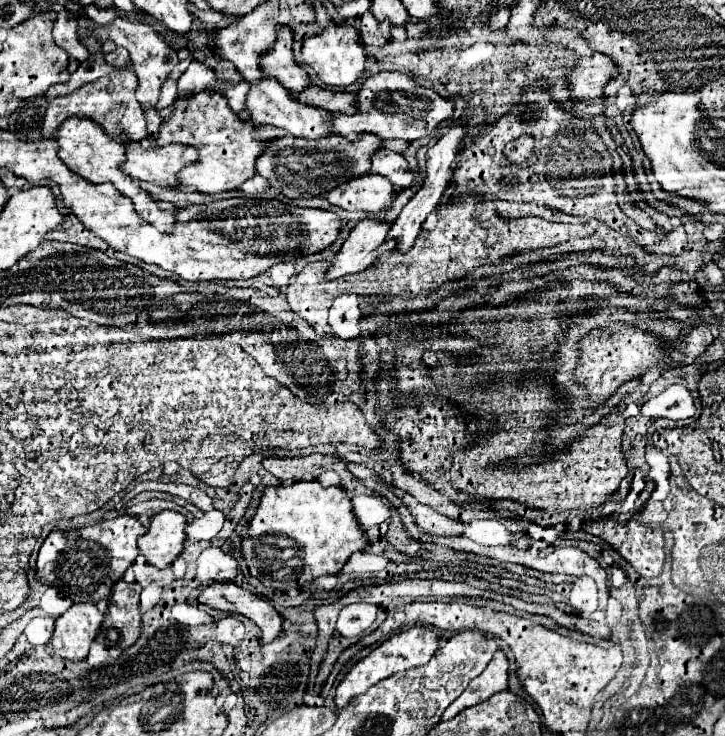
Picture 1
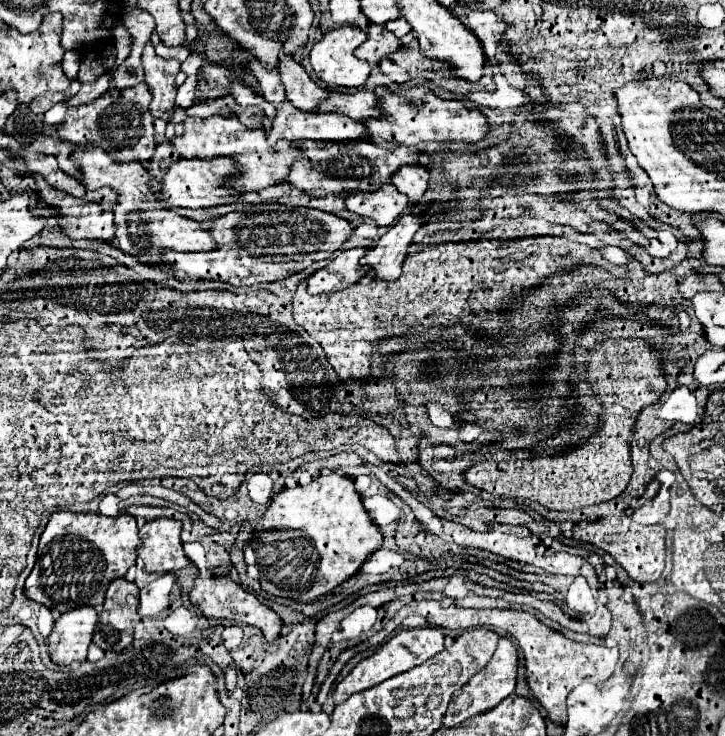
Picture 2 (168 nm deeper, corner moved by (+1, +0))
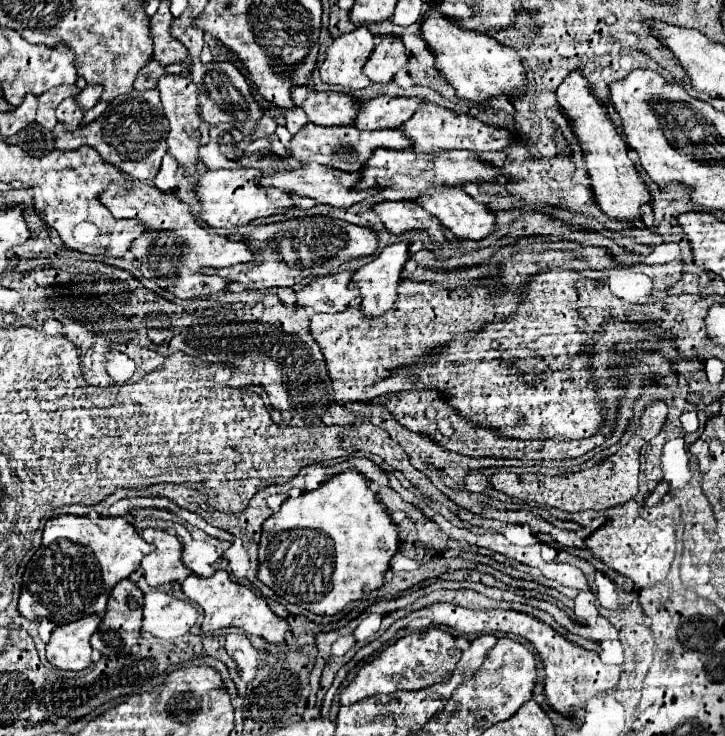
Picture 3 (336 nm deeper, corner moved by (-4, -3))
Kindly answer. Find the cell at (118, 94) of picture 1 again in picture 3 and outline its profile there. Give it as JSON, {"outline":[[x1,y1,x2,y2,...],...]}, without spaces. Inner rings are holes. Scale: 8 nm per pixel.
{"outline":[[156,89,150,91,132,91,118,95,112,103,108,103,106,111,86,127,78,127,74,133,66,133,62,123,52,131,56,137,58,149,80,149,92,147,100,153,104,163,118,167,138,181,152,181,160,171,160,163,164,153,168,151,166,135,168,135,168,119,162,111,160,93]]}

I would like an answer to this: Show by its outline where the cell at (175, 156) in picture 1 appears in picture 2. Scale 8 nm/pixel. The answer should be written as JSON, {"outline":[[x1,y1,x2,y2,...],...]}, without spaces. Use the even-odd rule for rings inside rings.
{"outline":[[217,156,217,158,179,158,177,162,169,162,165,168,165,176,161,180,159,188,159,200,163,200,169,208,185,206,185,208,209,208,217,204,229,204,239,200,239,192,227,190,223,186,223,178,227,174,233,174,235,166,231,166,227,156]]}

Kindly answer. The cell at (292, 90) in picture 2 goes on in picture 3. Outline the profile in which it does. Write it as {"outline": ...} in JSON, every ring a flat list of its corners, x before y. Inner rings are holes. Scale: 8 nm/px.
{"outline":[[296,87,292,99,314,125,352,125,360,111,360,103,346,93,318,93,310,87]]}

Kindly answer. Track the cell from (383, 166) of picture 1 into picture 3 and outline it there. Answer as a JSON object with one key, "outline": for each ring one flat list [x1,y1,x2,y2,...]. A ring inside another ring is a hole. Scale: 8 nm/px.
{"outline":[[428,189,418,203,458,239,486,239,496,231,494,213,462,189]]}

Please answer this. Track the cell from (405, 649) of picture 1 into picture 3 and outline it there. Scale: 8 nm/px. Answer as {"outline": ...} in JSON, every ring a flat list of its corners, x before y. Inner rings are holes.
{"outline":[[440,627,410,633,402,639,398,639,396,643,388,645,374,661,366,663,358,671,358,675,352,679,352,683,346,689,342,689,340,703,352,705,352,703,358,703,366,697,380,695,380,693,426,689,434,683,444,681,448,675,452,675,460,657,462,657,462,651,456,647,454,637]]}

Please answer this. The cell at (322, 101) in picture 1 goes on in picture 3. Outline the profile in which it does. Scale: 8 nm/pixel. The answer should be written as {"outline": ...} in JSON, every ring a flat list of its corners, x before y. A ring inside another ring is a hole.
{"outline":[[376,97,360,103,356,127,360,129,398,129,422,105,418,97]]}

